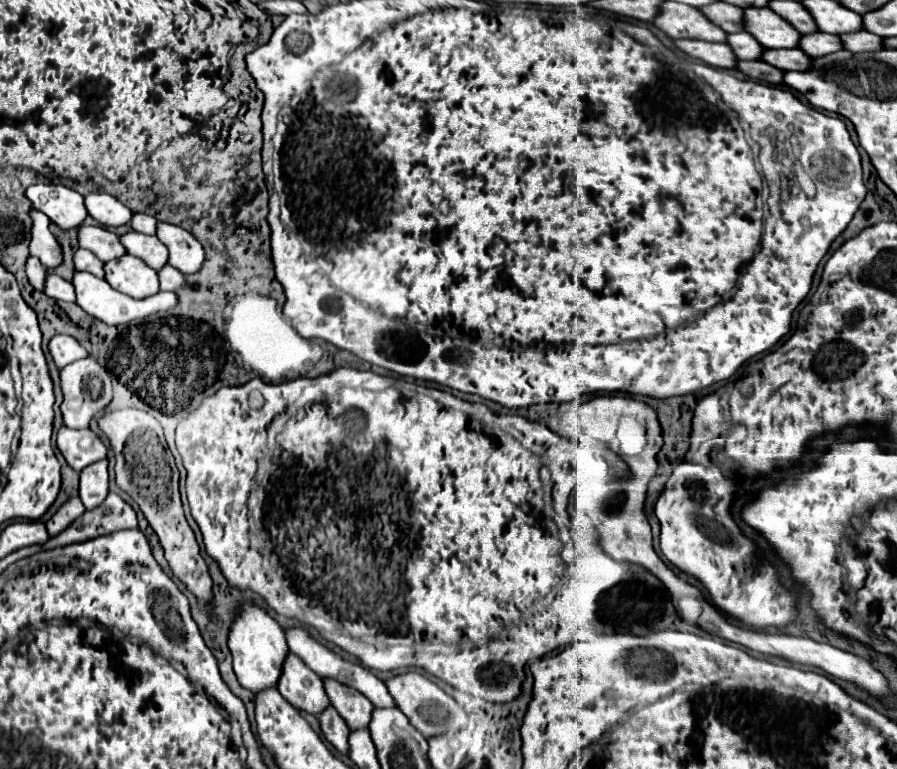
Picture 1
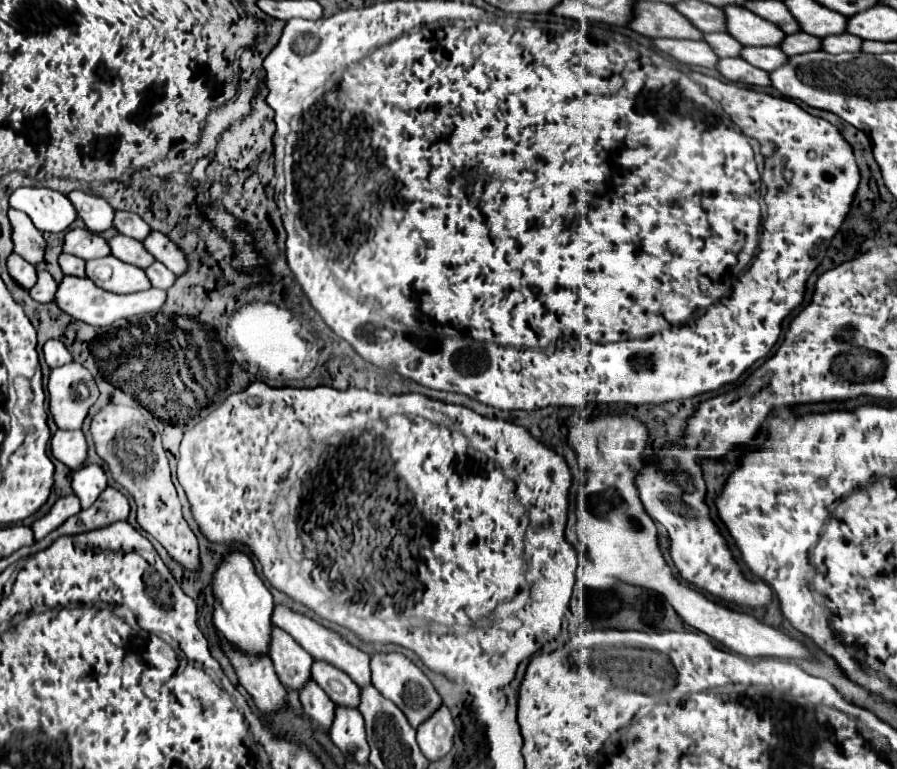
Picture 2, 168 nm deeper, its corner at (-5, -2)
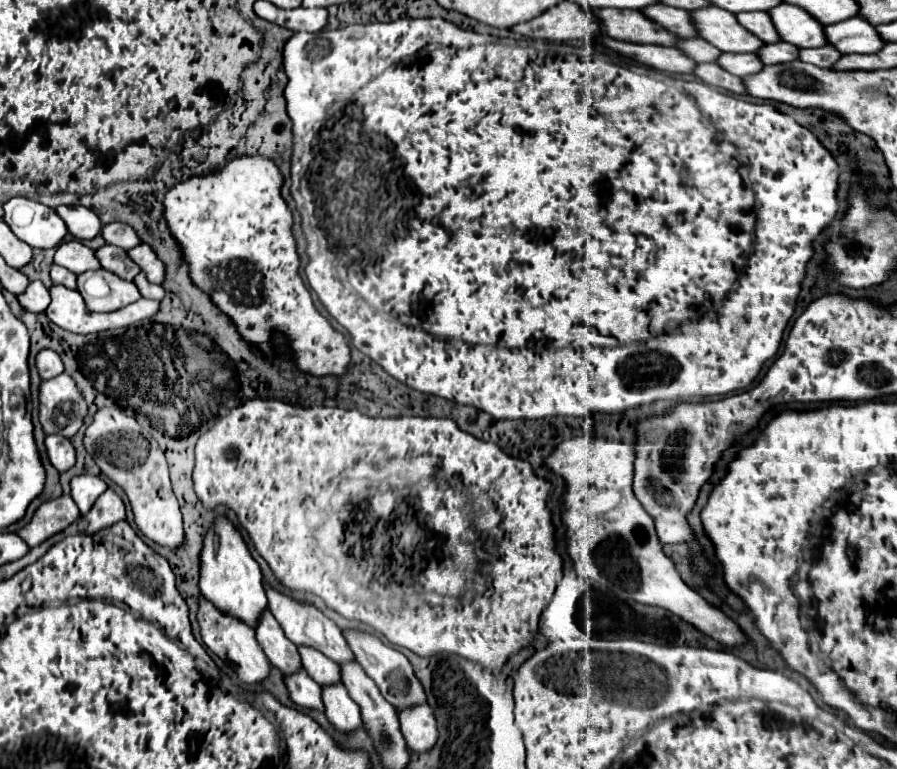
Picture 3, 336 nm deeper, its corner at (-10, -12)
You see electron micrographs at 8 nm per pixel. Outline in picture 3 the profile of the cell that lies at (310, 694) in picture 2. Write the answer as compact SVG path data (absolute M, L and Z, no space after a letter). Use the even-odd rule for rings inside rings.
M296 670L294 674L284 676L284 682L286 682L286 688L288 688L294 704L324 712L324 704L322 704L322 696L320 696L322 690L304 670Z

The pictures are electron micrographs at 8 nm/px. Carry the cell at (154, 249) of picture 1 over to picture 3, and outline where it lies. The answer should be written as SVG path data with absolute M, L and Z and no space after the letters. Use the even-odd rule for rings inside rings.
M106 244L106 246L96 250L96 256L98 256L98 262L104 270L110 270L110 272L118 274L120 278L130 280L140 272L140 268L134 262L130 262L126 250L120 250L118 246L108 246Z

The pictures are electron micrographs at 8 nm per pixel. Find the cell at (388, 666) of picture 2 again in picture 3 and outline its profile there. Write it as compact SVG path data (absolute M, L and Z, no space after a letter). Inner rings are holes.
M342 630L344 638L348 640L348 646L354 654L354 658L358 660L358 664L364 668L364 672L376 682L380 694L394 706L394 708L410 708L410 706L416 706L416 704L424 704L426 702L426 694L424 694L424 688L422 684L418 682L418 678L414 676L412 672L412 664L408 662L408 658L386 646L382 640L378 640L376 636L372 634L366 634L366 632L360 632L360 630Z

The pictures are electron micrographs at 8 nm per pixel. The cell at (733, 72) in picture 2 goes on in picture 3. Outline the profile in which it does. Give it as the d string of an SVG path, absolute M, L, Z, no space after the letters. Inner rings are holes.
M696 64L692 74L698 76L708 86L716 86L716 88L722 88L722 90L728 90L734 94L746 94L742 80L734 74L728 74L718 64Z

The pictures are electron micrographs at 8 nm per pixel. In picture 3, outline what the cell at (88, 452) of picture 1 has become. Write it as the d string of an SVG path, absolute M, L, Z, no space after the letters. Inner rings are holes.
M58 434L46 436L44 446L46 446L48 460L52 462L52 466L54 466L58 472L66 472L68 468L74 466L74 462L76 462L76 452L74 452L74 446L72 446L72 442L70 442L68 438L62 438L62 436L58 436Z

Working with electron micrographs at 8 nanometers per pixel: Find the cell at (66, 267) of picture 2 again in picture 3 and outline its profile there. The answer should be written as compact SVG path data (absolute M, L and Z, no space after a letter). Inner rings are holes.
M52 264L50 266L50 280L52 284L62 284L66 288L76 288L76 276L70 274L66 268Z

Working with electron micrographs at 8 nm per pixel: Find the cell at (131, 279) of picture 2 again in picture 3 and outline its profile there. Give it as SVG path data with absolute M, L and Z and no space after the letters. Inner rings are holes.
M102 268L80 274L76 278L76 290L82 294L90 312L114 312L142 298L132 282Z

